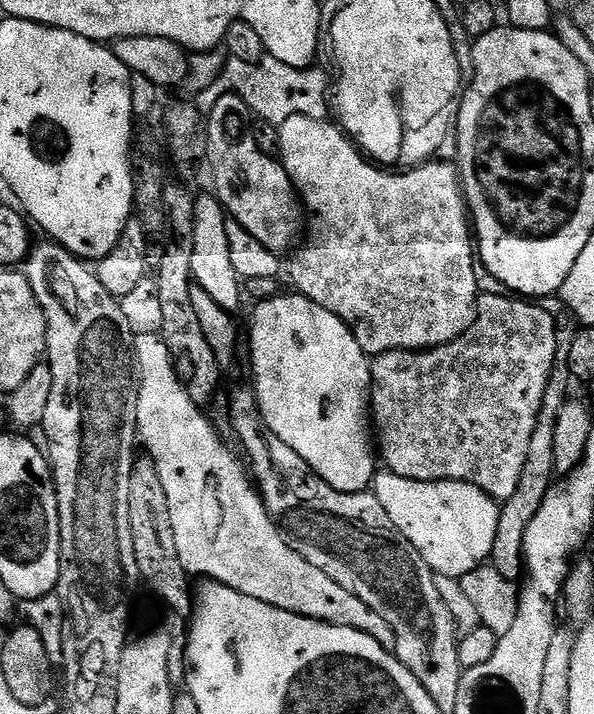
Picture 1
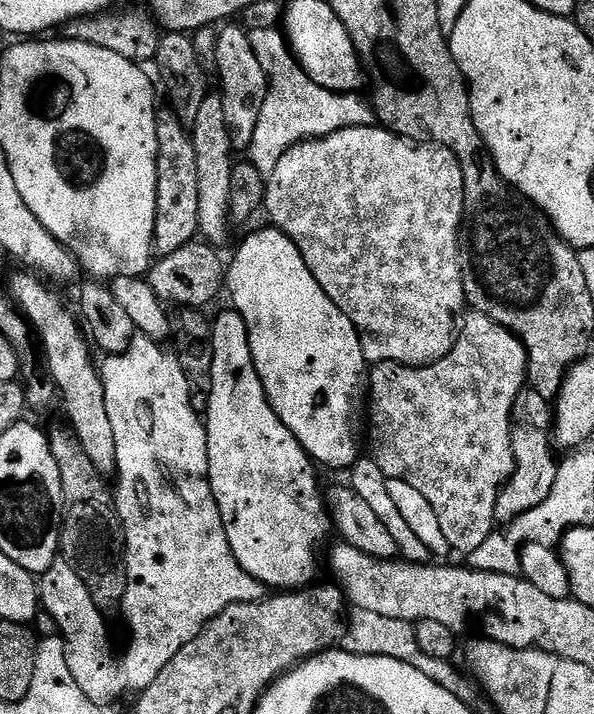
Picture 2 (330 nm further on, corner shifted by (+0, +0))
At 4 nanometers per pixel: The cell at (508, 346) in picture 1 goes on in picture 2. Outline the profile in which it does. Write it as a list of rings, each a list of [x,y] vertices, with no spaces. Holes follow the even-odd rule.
[[[473,311],[465,315],[456,345],[446,358],[419,368],[378,364],[371,369],[371,459],[378,462],[382,474],[389,480],[401,480],[414,486],[414,490],[430,502],[453,553],[470,554],[478,550],[494,530],[498,494],[516,468],[512,449],[512,411],[527,373],[528,351],[524,343],[498,322],[486,318],[486,314]]]

